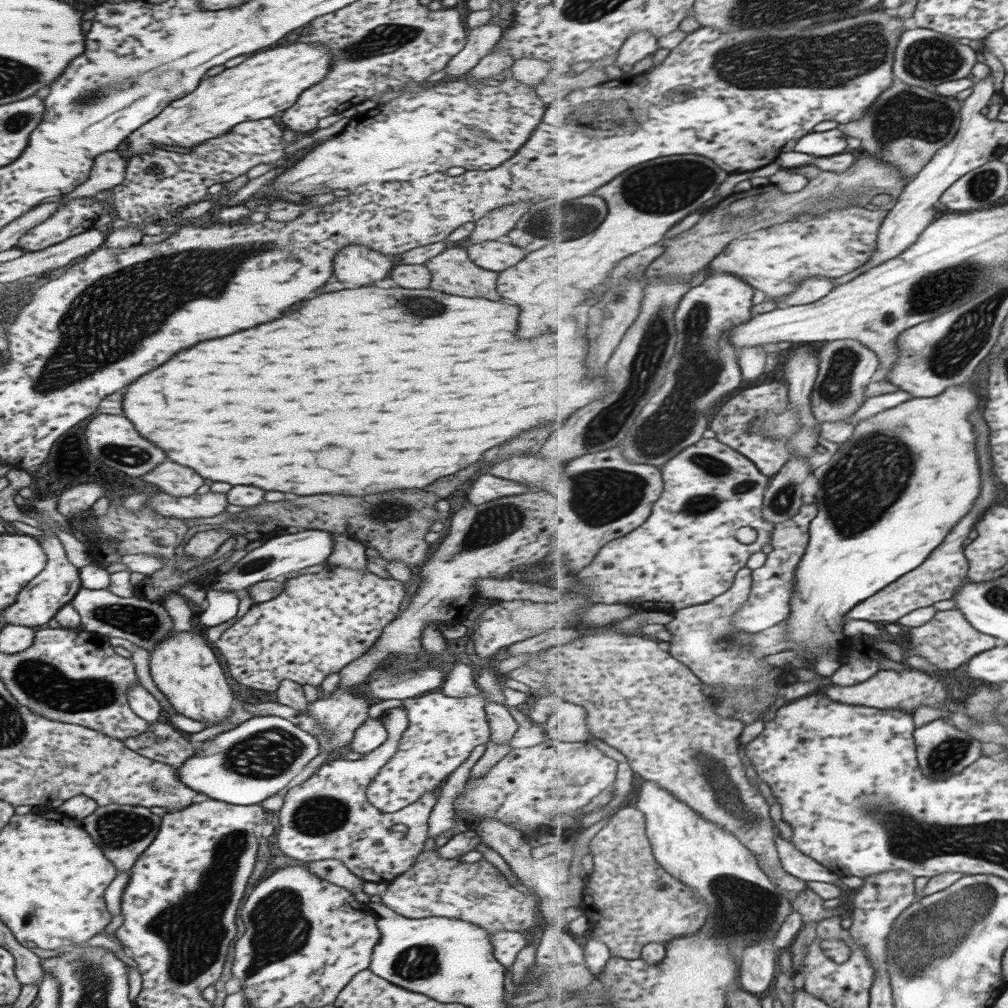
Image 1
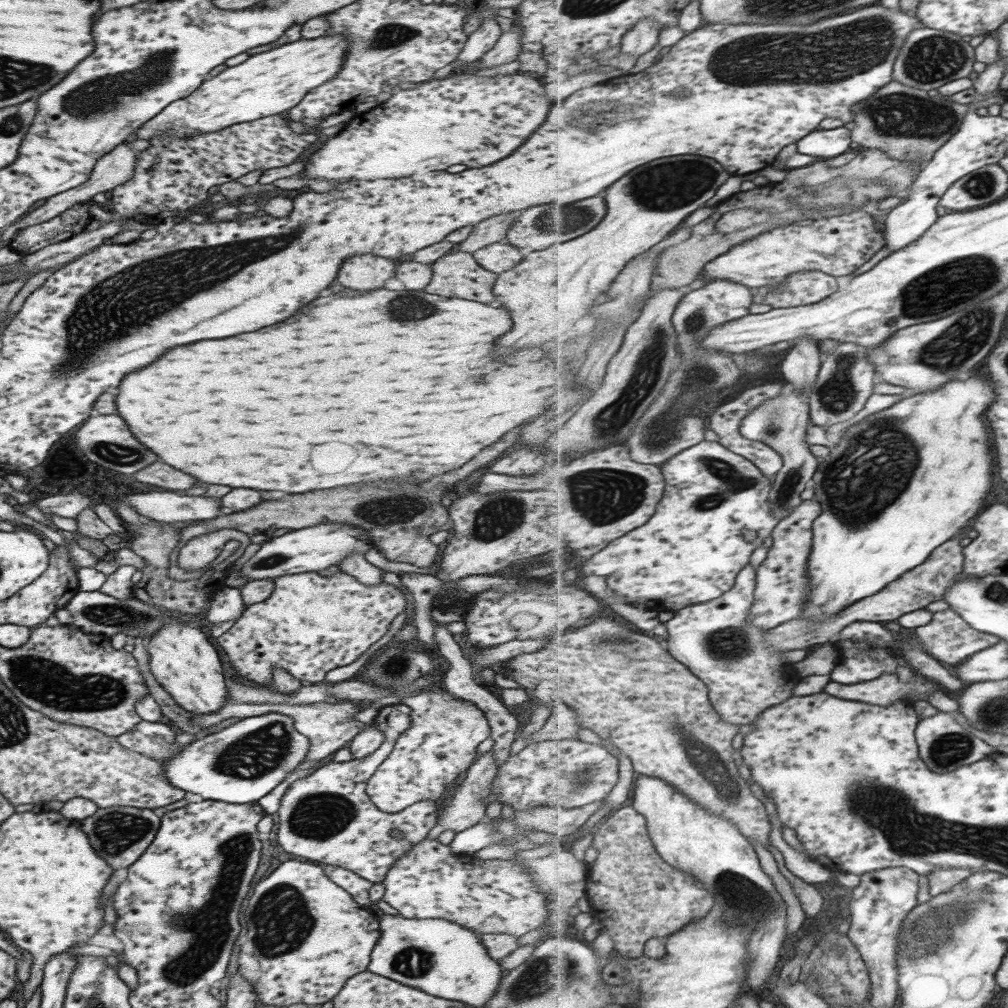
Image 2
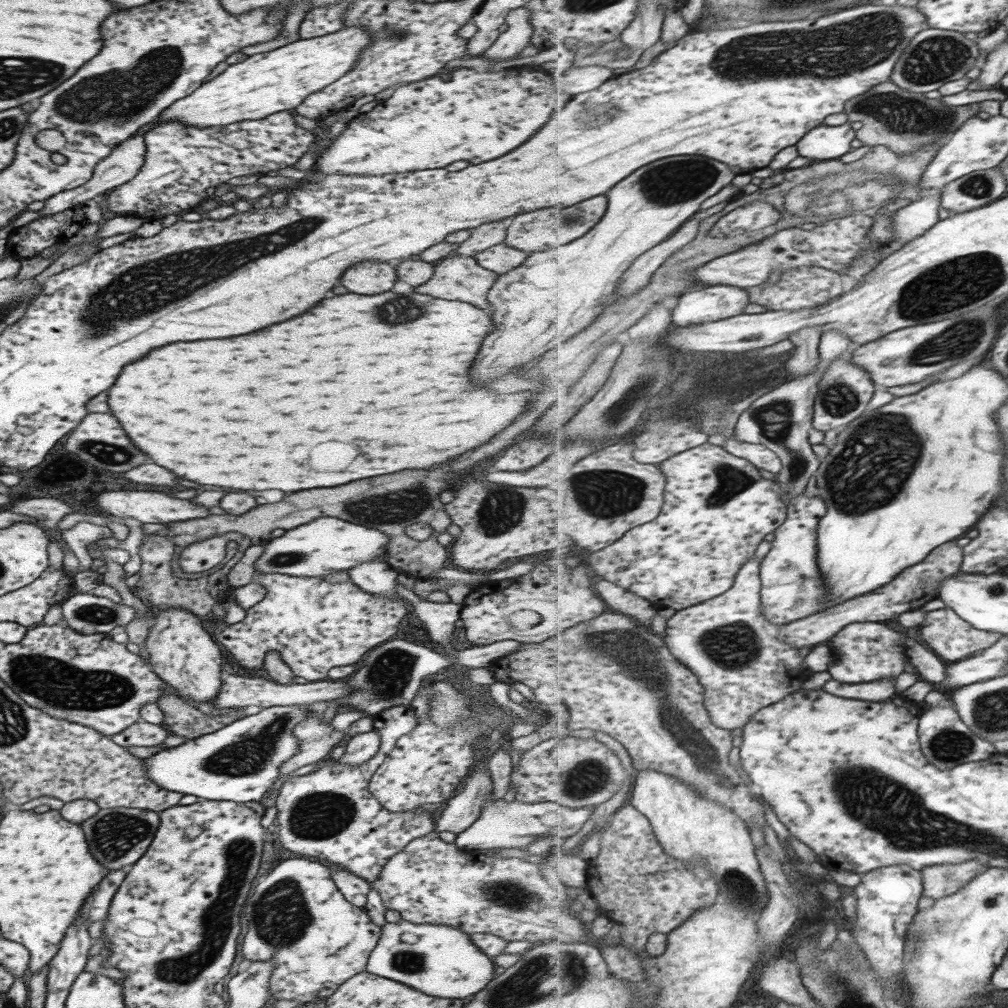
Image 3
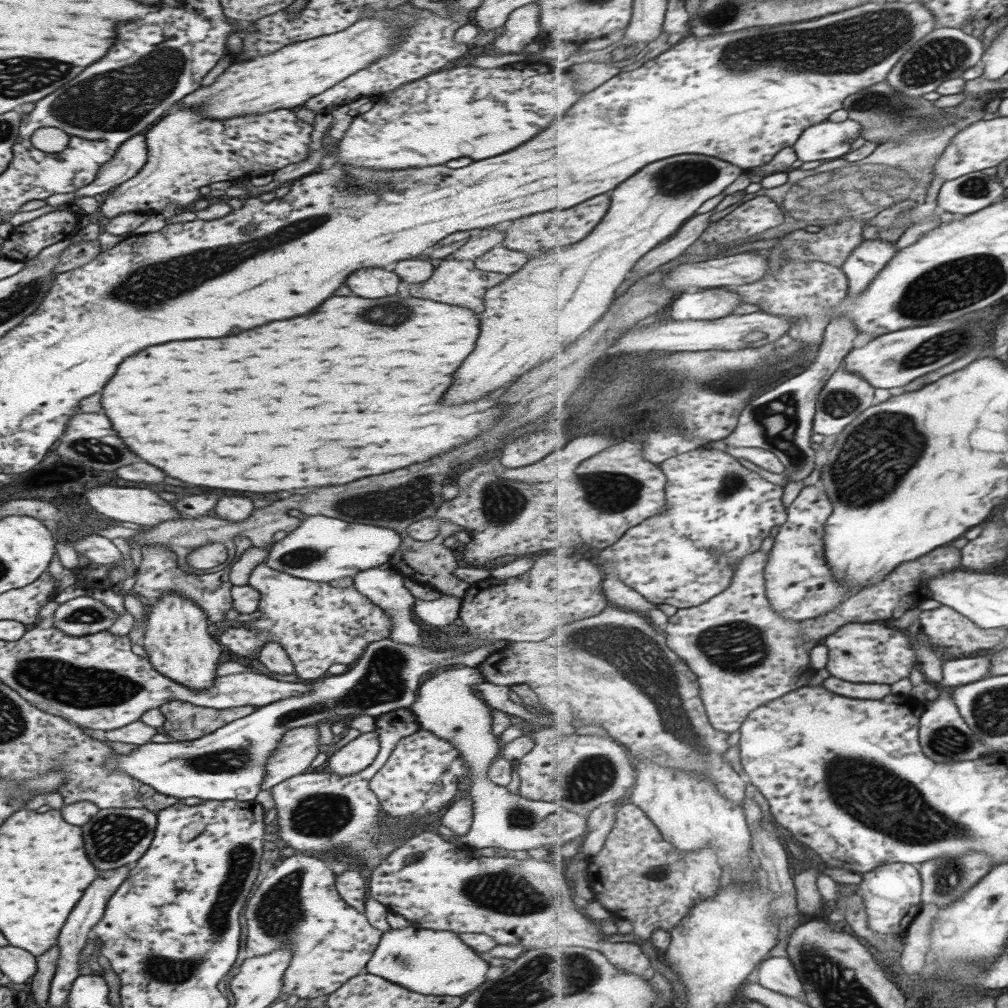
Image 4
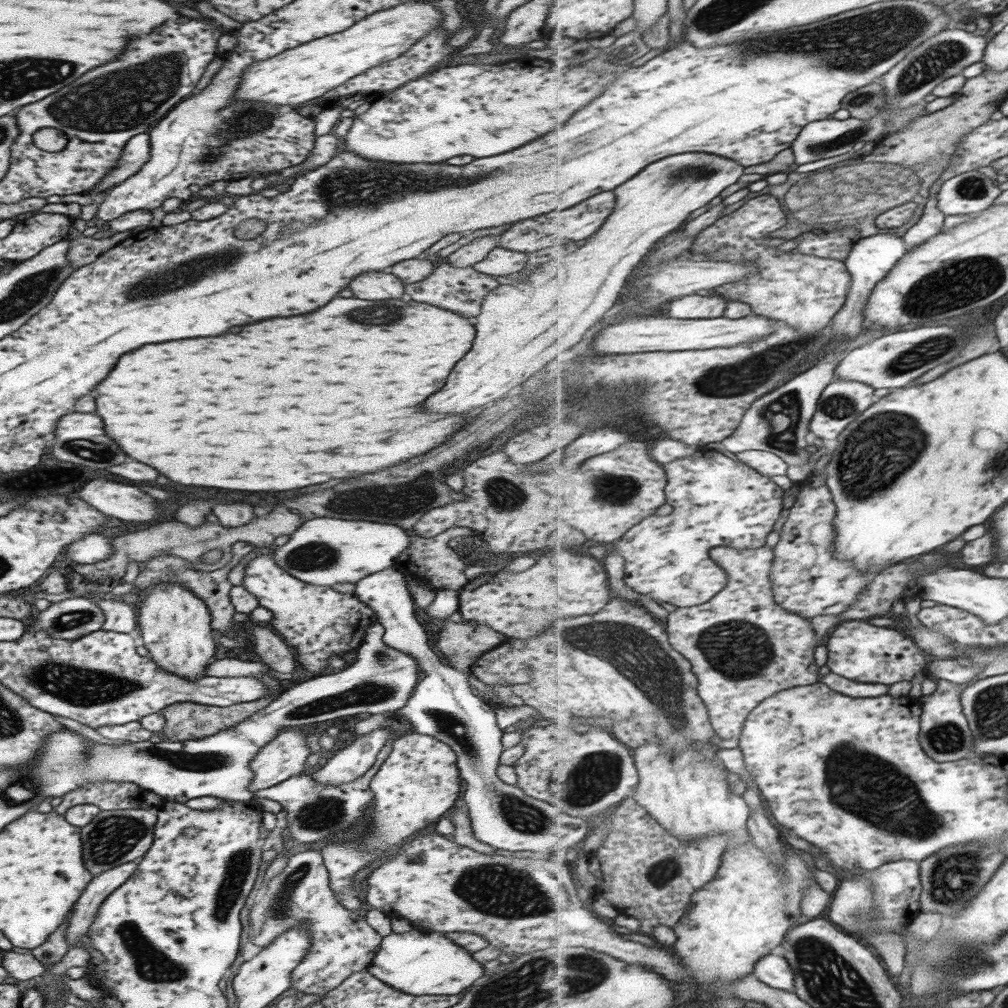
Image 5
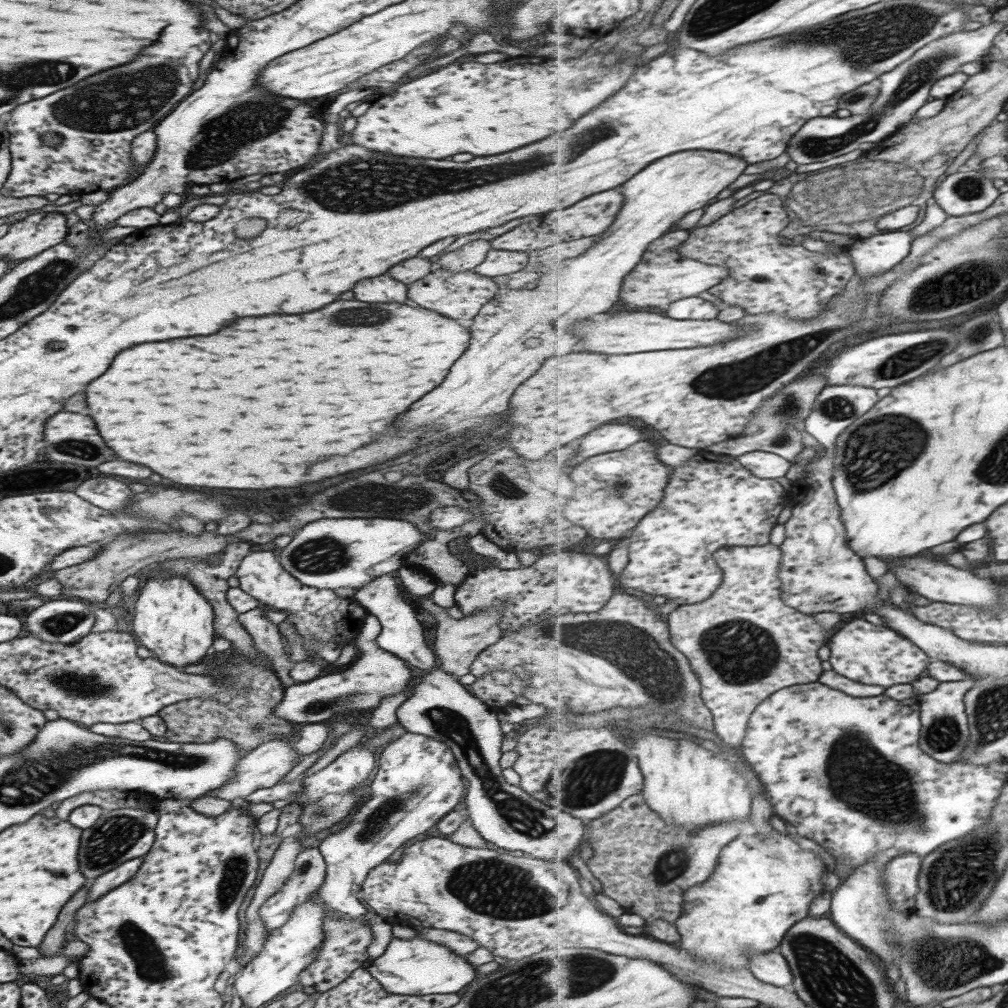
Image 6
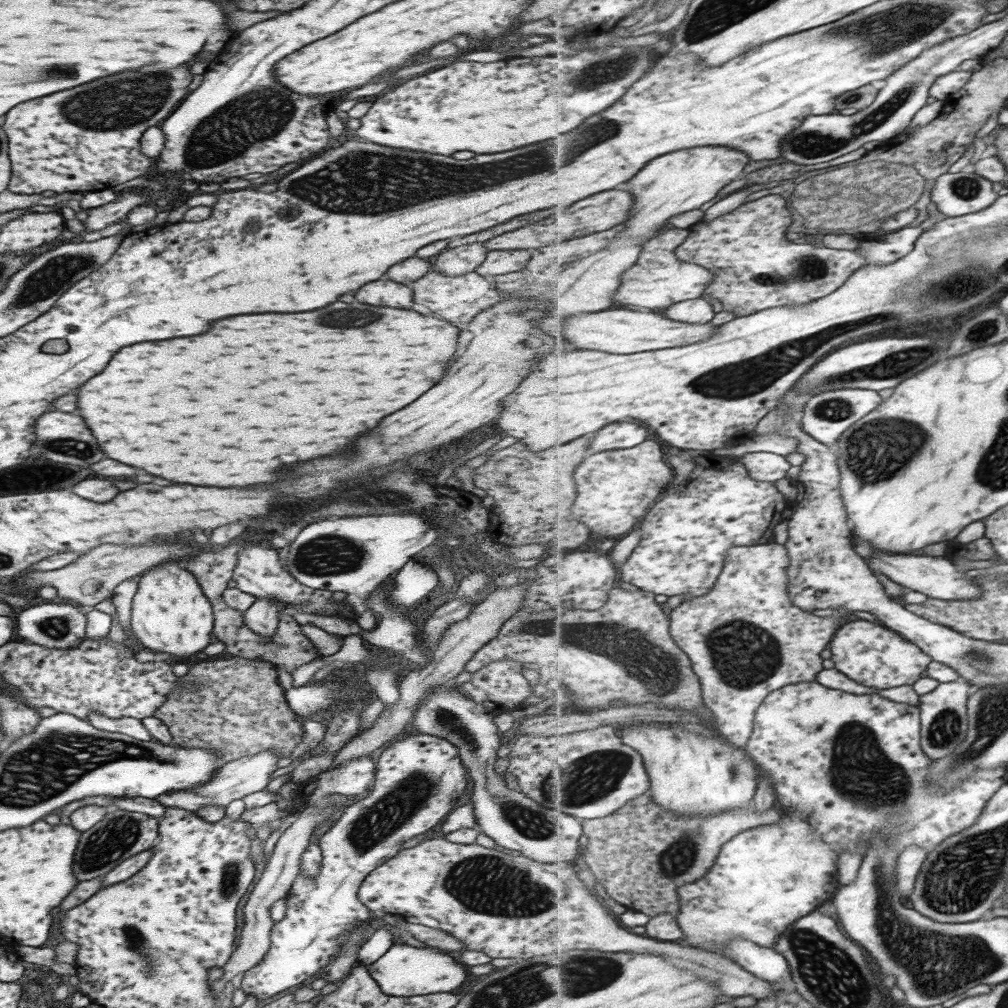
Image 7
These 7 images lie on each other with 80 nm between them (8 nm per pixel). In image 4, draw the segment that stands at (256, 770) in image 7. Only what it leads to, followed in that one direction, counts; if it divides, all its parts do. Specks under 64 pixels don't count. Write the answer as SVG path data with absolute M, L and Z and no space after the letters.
M305 725L285 731L280 743L268 756L264 764L265 780L260 790L267 790L291 776L309 771L309 763L319 752L317 727Z

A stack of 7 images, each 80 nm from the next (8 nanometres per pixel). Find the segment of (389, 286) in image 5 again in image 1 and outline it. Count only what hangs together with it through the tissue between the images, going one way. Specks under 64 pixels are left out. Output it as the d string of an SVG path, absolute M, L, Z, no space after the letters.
M356 244L344 246L337 252L333 262L333 276L339 282L353 284L351 288L371 286L373 282L383 280L393 266L386 255L381 256L380 252L363 246L359 248Z

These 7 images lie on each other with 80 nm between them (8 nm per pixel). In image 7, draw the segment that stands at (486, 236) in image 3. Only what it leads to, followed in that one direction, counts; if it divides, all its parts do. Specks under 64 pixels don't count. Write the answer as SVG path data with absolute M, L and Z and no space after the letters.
M479 242L446 248L437 255L430 270L443 276L461 276L473 272L484 261L486 252Z

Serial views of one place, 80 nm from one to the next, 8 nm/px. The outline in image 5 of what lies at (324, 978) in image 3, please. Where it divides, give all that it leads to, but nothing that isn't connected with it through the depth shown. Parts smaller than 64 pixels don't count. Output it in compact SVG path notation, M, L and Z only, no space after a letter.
M306 850L291 855L285 868L266 886L261 886L255 895L248 911L251 944L263 948L293 925L305 925L310 932L309 950L289 977L289 988L305 995L323 996L337 988L350 974L365 970L373 958L374 948L382 939L366 923L363 915L346 910L338 903L329 888L322 856L316 851Z

